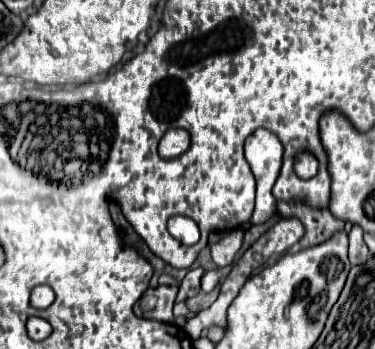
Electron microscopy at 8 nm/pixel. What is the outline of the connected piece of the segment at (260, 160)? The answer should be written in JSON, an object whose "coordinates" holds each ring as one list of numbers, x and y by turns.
{"coordinates":[[258,128,248,136,244,152,256,178,255,208,250,222,252,225,262,224,276,212,277,202,272,188,282,166,282,144,272,132]]}

